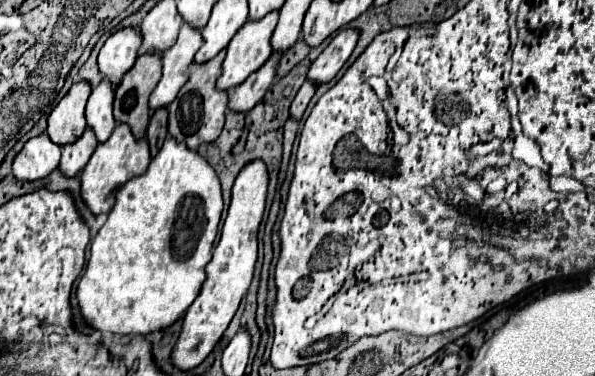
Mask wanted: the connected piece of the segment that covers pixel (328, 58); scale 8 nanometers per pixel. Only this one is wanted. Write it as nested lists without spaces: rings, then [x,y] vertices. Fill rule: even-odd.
[[[351,28],[341,30],[331,40],[331,44],[319,54],[319,58],[311,64],[311,68],[307,72],[307,80],[315,82],[317,86],[331,82],[337,76],[337,72],[343,68],[347,58],[351,56],[351,52],[357,44],[357,38],[359,38],[359,34],[355,34],[355,30],[351,30]]]

